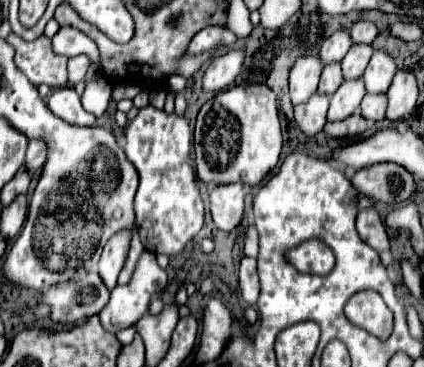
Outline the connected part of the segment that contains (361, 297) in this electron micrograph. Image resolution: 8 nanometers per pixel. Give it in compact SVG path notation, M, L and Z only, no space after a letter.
M359 291L344 307L345 316L355 325L379 339L388 339L393 328L393 313L377 292Z

